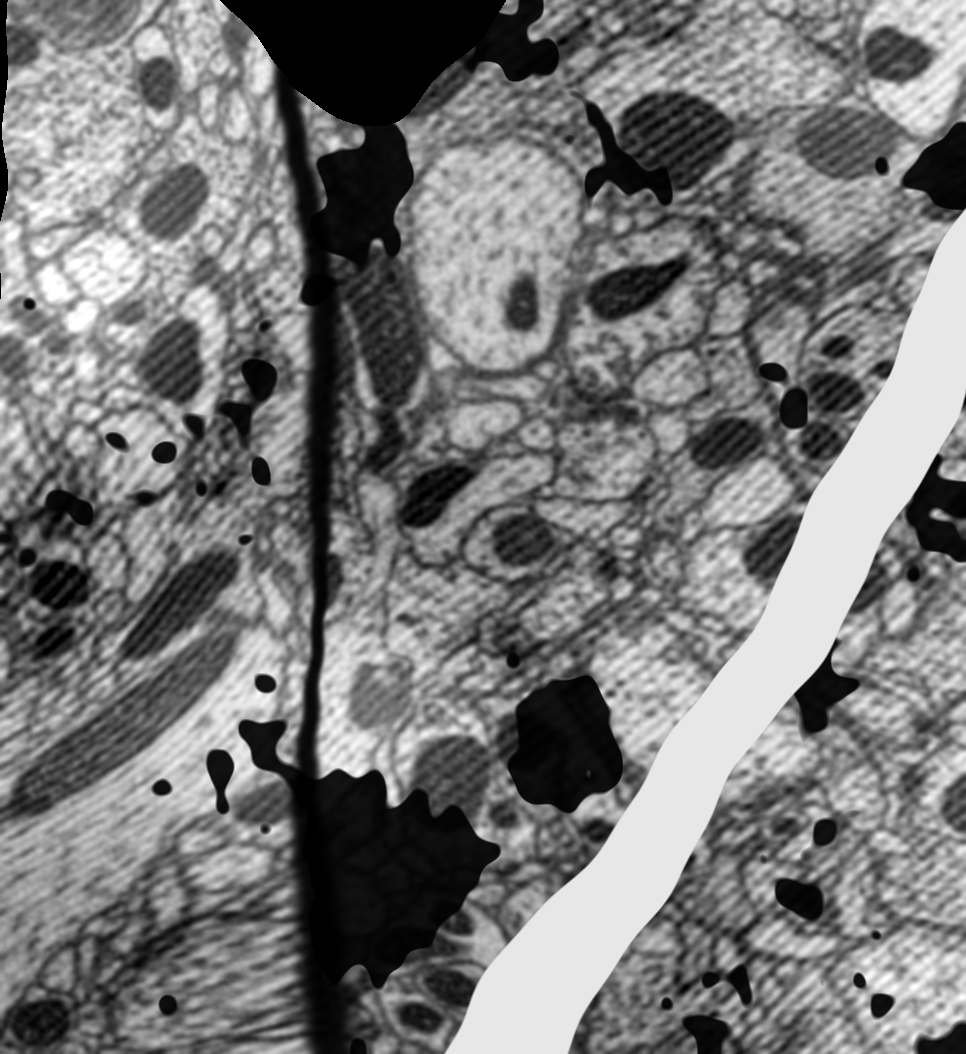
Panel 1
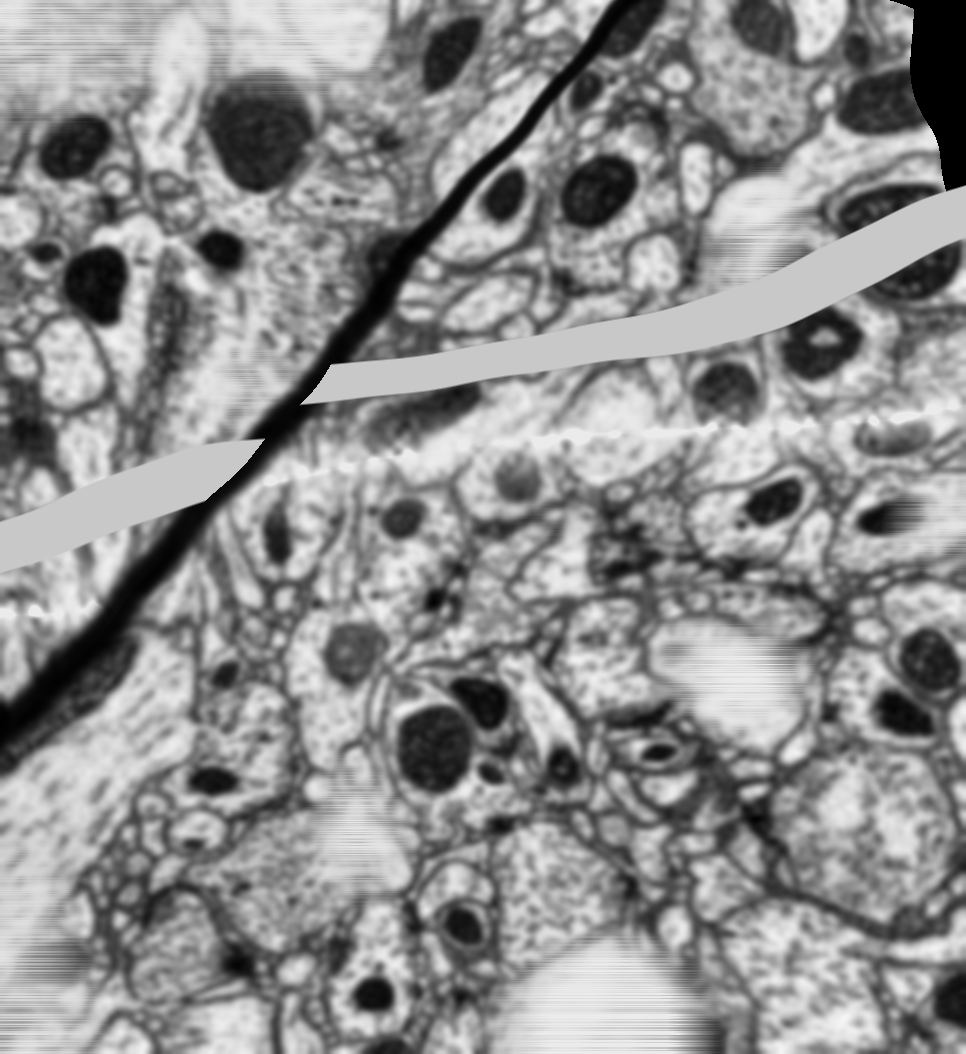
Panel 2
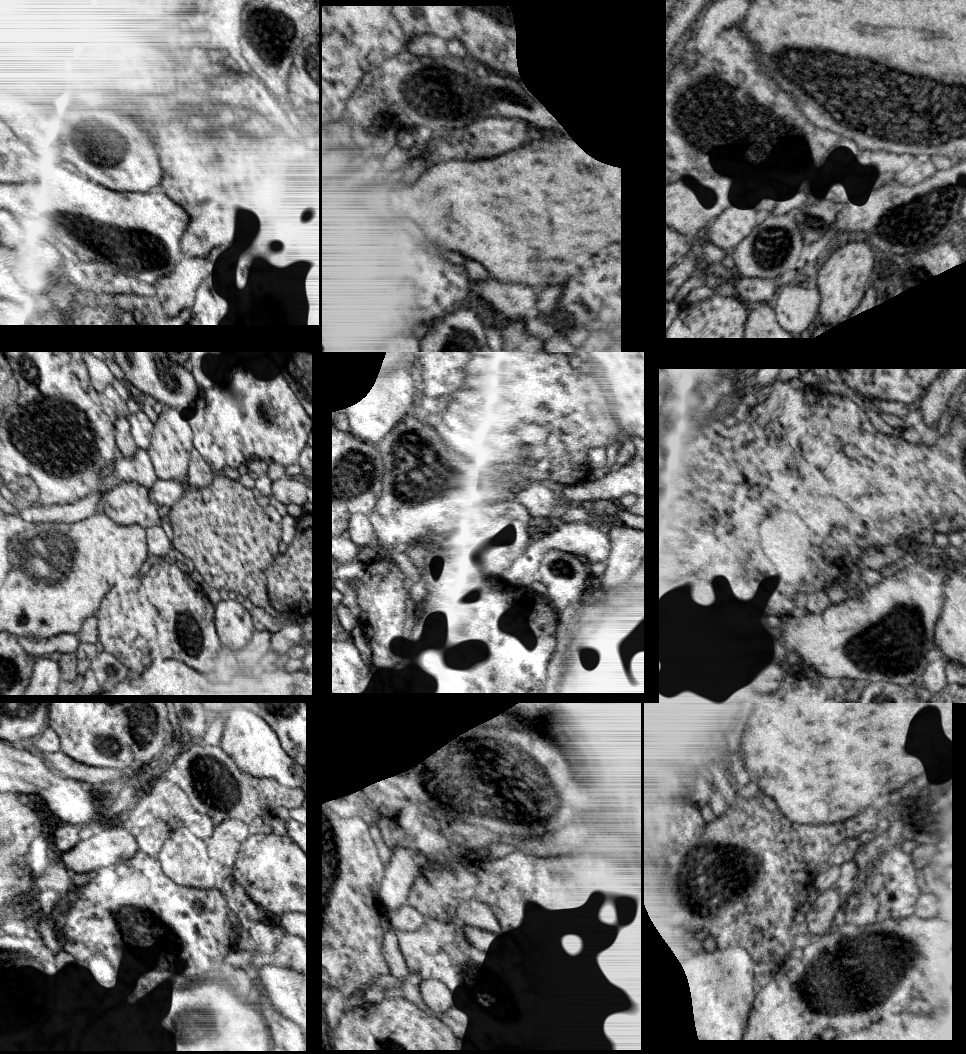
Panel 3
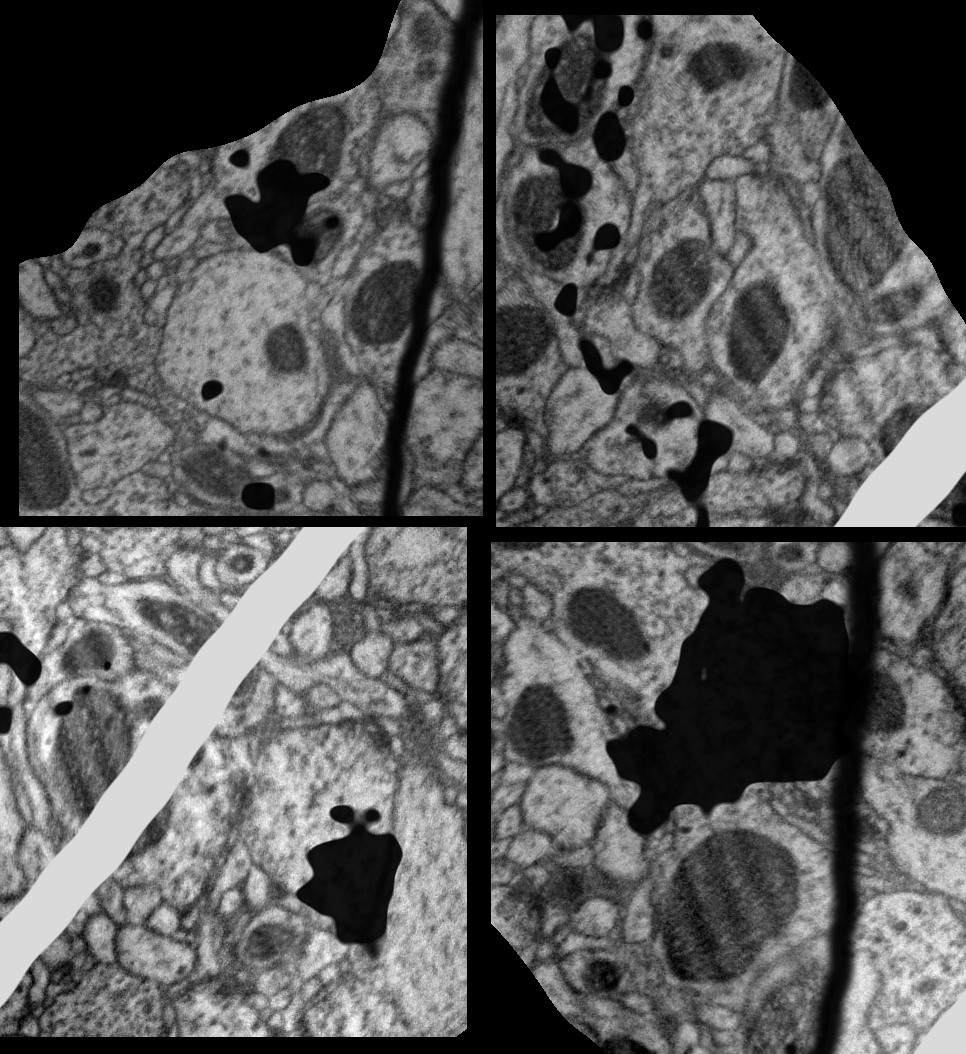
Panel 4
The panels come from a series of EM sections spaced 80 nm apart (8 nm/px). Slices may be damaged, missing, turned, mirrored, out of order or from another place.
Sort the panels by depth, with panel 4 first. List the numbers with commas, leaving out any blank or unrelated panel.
4, 2, 3, 1

